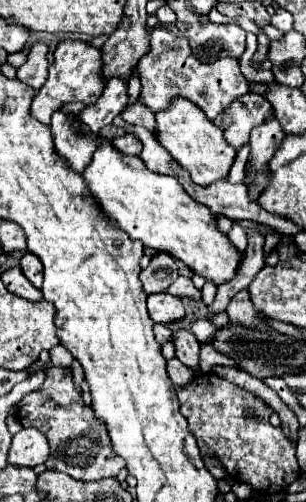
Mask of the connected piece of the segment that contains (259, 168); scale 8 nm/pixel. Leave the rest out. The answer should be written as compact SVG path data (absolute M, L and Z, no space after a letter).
M268 118L262 126L256 126L250 132L252 152L248 160L248 176L254 180L254 184L248 188L248 194L254 200L258 200L262 186L266 186L270 178L270 172L266 170L266 162L268 158L274 156L274 152L282 144L282 138L284 138L284 130L276 118Z

